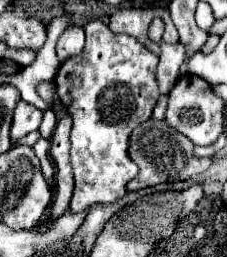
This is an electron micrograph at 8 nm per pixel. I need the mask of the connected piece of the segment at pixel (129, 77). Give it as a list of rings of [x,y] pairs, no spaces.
[[[97,19],[85,25],[85,33],[87,33],[85,51],[73,59],[67,59],[55,75],[57,95],[61,97],[61,103],[65,105],[65,109],[73,119],[73,129],[71,129],[71,165],[75,173],[75,191],[71,197],[73,213],[81,213],[95,203],[111,203],[127,193],[125,185],[137,177],[137,165],[127,155],[129,133],[139,123],[151,117],[153,107],[159,99],[159,89],[155,79],[155,67],[159,63],[157,55],[147,51],[131,35],[113,33],[109,25]]]

